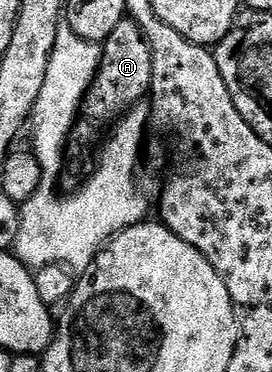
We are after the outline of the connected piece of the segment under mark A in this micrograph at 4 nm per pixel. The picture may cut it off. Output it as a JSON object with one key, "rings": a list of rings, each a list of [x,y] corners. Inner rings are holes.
{"rings":[[[131,18],[120,20],[118,26],[114,26],[114,30],[110,30],[110,34],[102,41],[100,65],[82,103],[83,118],[77,119],[76,126],[66,141],[68,161],[66,171],[62,176],[63,187],[64,184],[68,187],[65,189],[79,188],[89,171],[88,147],[91,146],[92,139],[96,136],[96,128],[92,124],[109,123],[108,125],[111,125],[119,120],[128,109],[137,107],[143,101],[140,99],[143,96],[145,99],[151,93],[153,74],[154,58],[148,40],[144,37],[144,29],[138,27]],[[84,117],[89,121],[84,120]]]}

